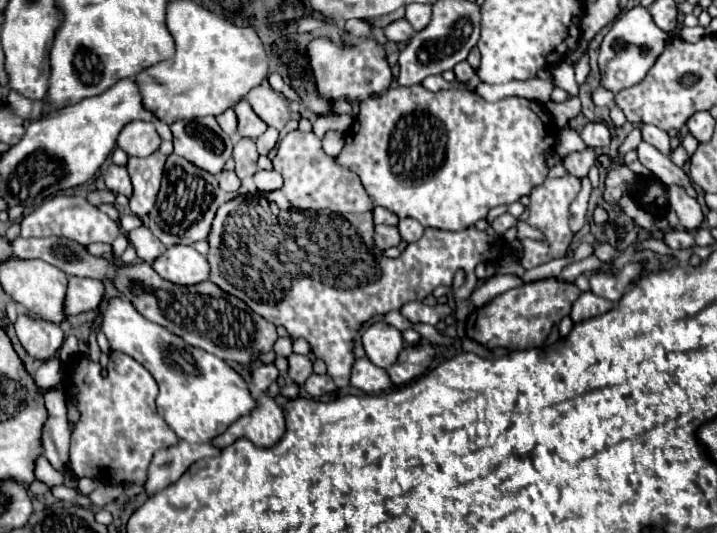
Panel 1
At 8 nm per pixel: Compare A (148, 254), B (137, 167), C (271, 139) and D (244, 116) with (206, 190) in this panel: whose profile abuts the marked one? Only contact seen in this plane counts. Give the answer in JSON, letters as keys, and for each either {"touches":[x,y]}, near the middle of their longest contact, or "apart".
{"A":{"touches":[155,235]},"B":{"touches":[159,187]},"C":"apart","D":"apart"}

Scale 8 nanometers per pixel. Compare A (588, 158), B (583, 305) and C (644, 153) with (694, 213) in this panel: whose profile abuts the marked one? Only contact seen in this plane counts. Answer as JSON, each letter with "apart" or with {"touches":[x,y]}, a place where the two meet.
{"A":"apart","B":"apart","C":{"touches":[684,189]}}

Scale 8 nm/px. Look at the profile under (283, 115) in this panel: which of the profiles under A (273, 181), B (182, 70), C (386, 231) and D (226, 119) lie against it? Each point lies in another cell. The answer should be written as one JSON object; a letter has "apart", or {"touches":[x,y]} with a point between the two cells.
{"A":"apart","B":{"touches":[255,86]},"C":"apart","D":"apart"}

